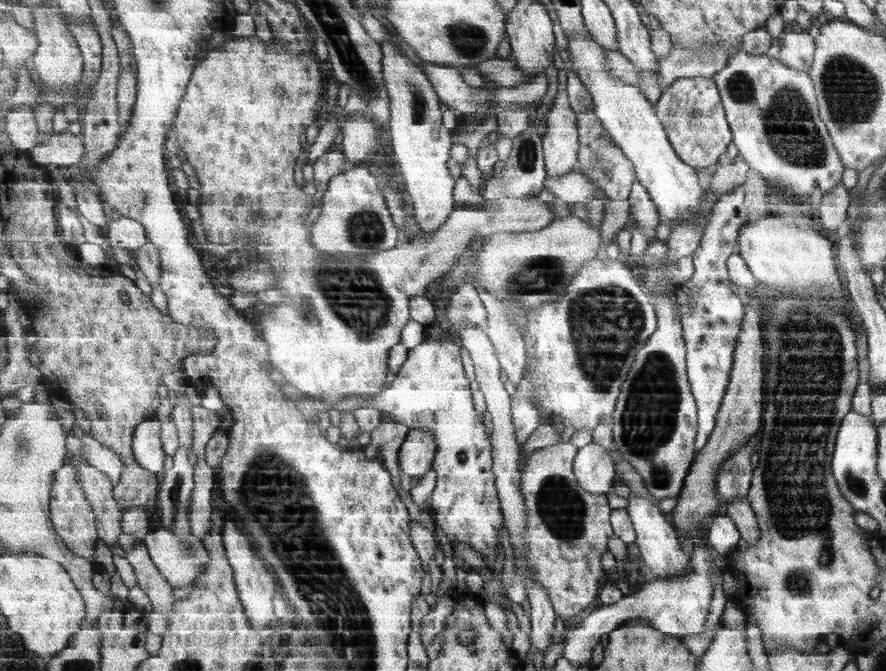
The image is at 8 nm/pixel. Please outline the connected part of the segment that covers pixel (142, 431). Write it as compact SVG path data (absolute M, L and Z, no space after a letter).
M147 419L134 434L134 456L139 465L153 473L165 473L165 455L162 442L162 421Z

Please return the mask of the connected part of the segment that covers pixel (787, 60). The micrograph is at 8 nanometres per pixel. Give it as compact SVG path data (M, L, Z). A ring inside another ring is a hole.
M805 31L799 34L787 32L779 36L779 44L777 60L797 72L809 70L814 53L814 38Z

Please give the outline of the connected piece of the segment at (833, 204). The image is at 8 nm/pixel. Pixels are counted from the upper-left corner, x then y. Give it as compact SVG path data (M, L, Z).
M841 183L829 192L823 192L819 202L819 220L827 232L835 232L846 218L846 208L850 203L850 193Z

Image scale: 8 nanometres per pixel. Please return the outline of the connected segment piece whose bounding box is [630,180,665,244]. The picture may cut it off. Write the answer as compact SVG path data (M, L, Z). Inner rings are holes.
M638 180L634 182L630 194L630 203L632 225L641 227L643 234L649 238L651 244L651 242L657 240L657 227L665 222L665 219L661 216L655 201L651 198L650 192Z

